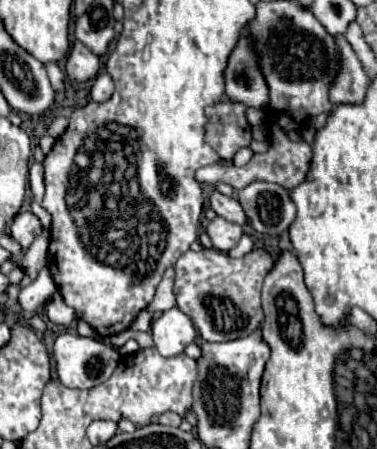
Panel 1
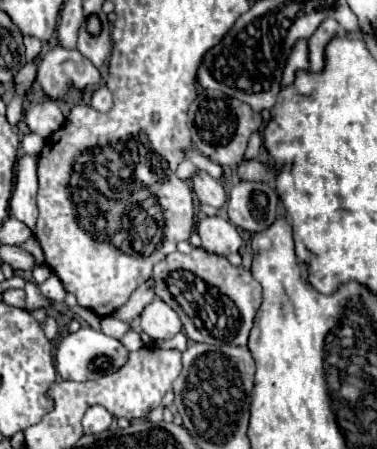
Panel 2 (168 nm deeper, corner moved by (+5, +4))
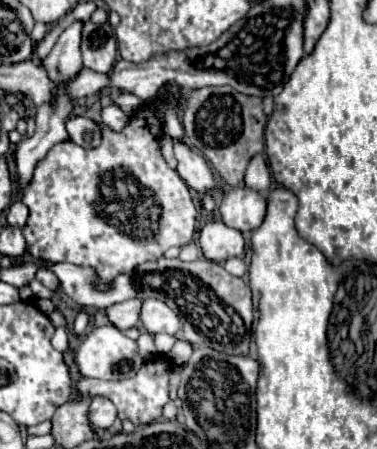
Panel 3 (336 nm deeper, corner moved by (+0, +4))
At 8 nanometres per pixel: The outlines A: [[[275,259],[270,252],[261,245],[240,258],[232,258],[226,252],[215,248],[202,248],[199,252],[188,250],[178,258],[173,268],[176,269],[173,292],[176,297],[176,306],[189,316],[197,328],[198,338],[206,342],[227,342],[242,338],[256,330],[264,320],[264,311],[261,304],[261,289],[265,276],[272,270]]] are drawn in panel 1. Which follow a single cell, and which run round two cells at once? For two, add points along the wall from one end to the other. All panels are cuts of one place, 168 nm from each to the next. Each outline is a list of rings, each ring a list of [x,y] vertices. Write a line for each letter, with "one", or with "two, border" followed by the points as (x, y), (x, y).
A: one

